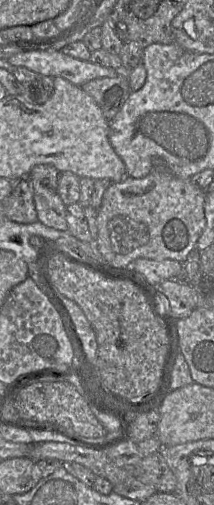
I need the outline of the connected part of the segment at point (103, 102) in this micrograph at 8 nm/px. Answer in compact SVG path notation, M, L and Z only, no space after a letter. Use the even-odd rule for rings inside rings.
M119 73L112 78L94 79L80 87L95 100L109 123L122 109L125 101L132 93L127 73Z

